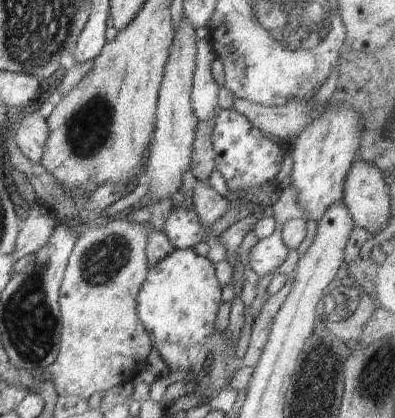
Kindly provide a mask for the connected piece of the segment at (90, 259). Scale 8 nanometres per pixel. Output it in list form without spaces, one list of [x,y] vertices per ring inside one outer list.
[[[126,219],[111,220],[103,226],[93,224],[80,230],[60,285],[62,336],[59,354],[55,363],[45,369],[45,373],[51,374],[54,379],[58,396],[73,394],[90,399],[98,392],[131,383],[138,374],[146,370],[153,344],[137,317],[137,294],[147,280],[150,269],[146,256],[147,242],[149,228],[144,223],[133,224]]]

